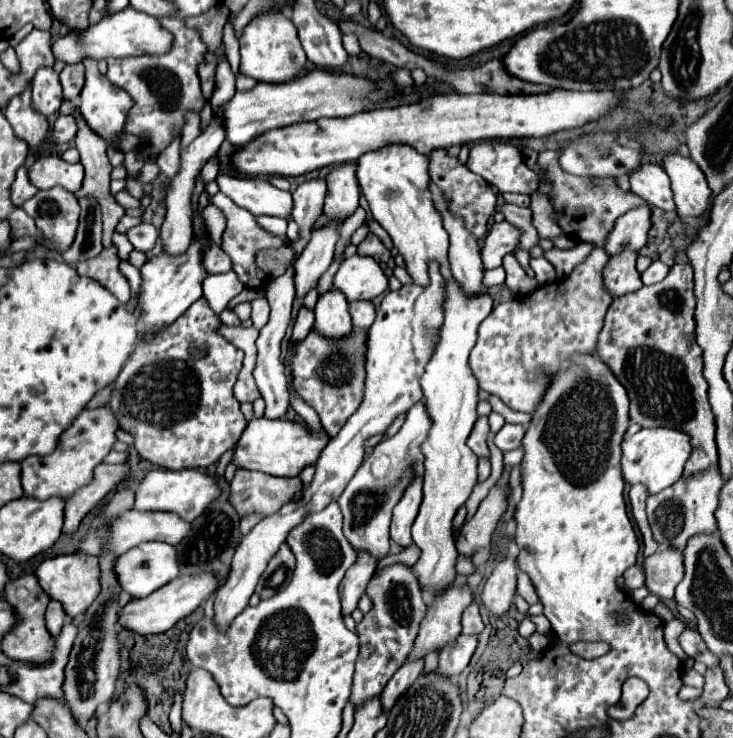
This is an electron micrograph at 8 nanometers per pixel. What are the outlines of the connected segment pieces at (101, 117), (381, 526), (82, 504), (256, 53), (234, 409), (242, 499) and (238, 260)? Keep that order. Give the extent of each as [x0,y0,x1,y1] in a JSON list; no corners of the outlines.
[[78,61,132,139],[338,403,430,561],[64,463,130,533],[240,13,306,83],[110,299,246,469],[230,469,302,517],[212,192,284,289]]

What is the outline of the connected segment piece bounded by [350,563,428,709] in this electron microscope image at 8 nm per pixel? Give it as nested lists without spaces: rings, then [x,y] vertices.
[[[402,563],[376,571],[376,575],[368,583],[366,595],[372,599],[372,609],[368,615],[364,615],[362,623],[356,625],[356,633],[360,639],[360,655],[356,661],[354,685],[350,695],[354,709],[366,703],[370,697],[378,697],[390,681],[390,677],[406,661],[418,635],[420,621],[428,609],[428,605],[422,599],[420,583],[412,573],[412,567]]]

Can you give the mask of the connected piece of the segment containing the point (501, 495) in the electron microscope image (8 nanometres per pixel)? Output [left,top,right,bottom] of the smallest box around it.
[456,487,508,559]

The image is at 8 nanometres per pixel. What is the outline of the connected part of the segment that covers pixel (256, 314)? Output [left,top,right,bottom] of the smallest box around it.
[252,297,270,329]

